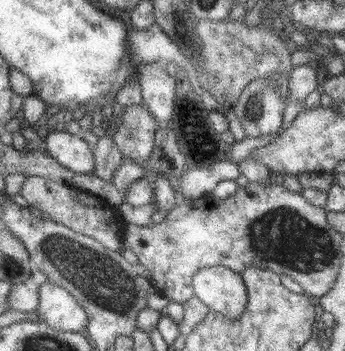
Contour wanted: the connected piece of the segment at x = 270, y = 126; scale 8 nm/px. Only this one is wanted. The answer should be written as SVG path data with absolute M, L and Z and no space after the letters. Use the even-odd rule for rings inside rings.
M255 78L244 86L238 101L232 106L235 118L239 120L246 138L257 138L261 135L271 135L282 126L283 110L288 98L281 98L275 90L275 80L271 78Z

